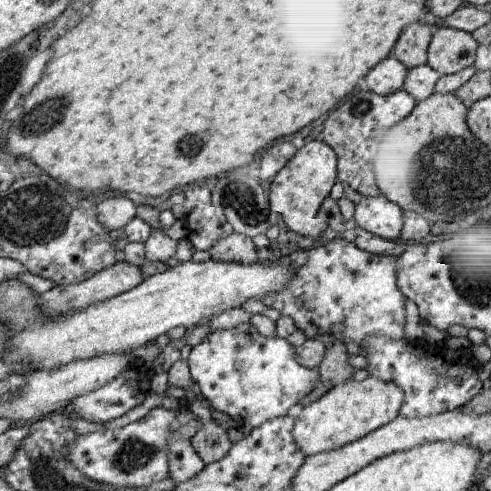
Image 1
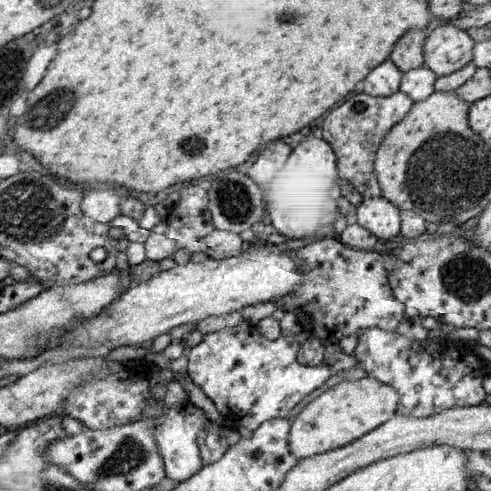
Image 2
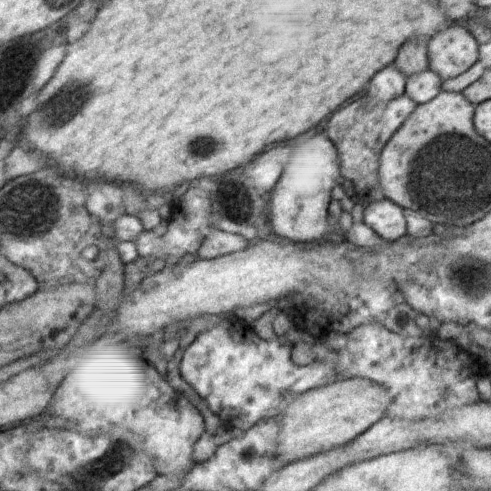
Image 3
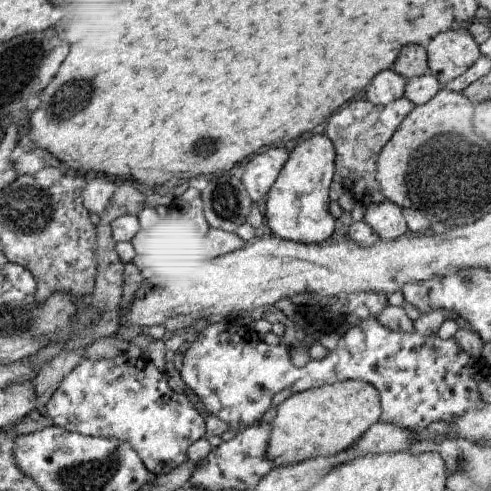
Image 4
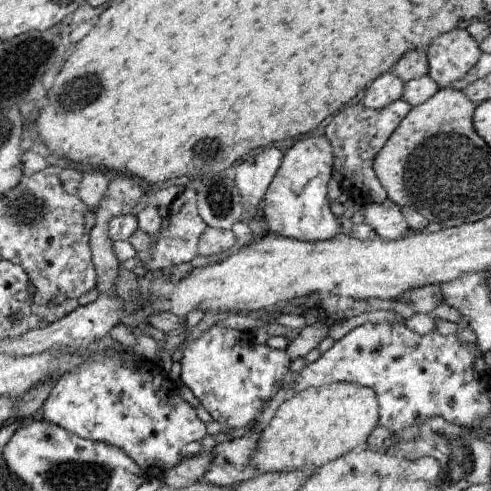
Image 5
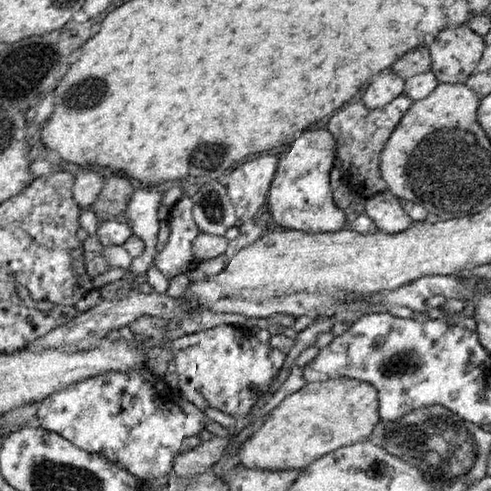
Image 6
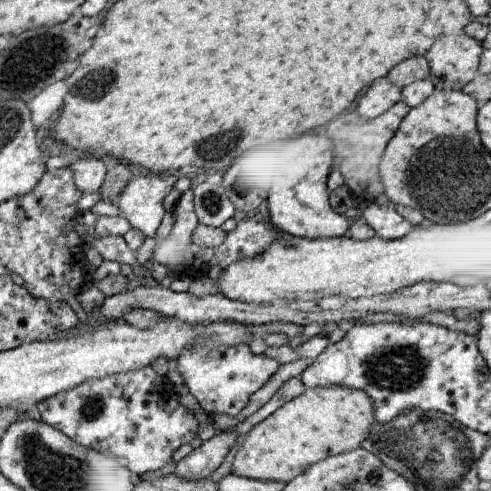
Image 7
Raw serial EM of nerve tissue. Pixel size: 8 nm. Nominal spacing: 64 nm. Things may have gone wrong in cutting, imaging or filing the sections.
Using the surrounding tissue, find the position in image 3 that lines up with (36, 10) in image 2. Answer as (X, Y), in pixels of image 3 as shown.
(42, 11)

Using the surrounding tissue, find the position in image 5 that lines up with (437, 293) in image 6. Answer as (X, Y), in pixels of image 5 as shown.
(435, 300)

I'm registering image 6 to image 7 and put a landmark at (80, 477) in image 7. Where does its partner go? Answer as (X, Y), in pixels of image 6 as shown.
(78, 484)

